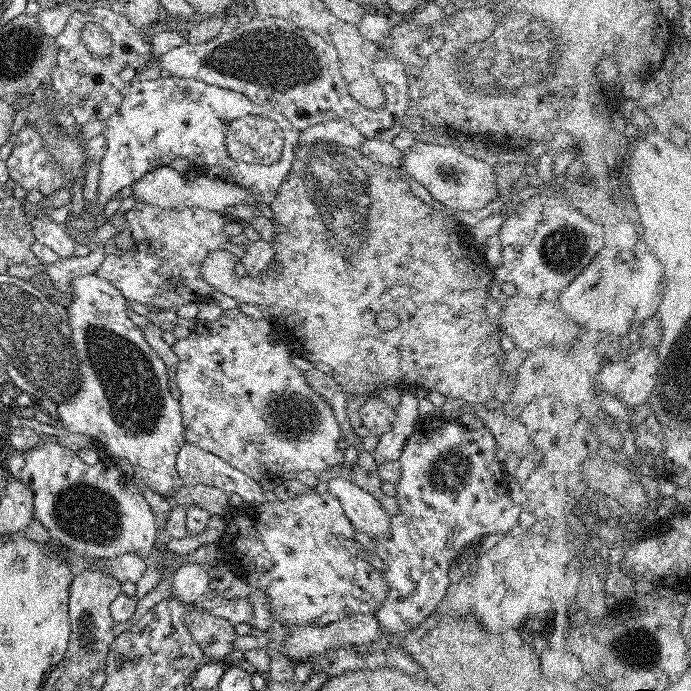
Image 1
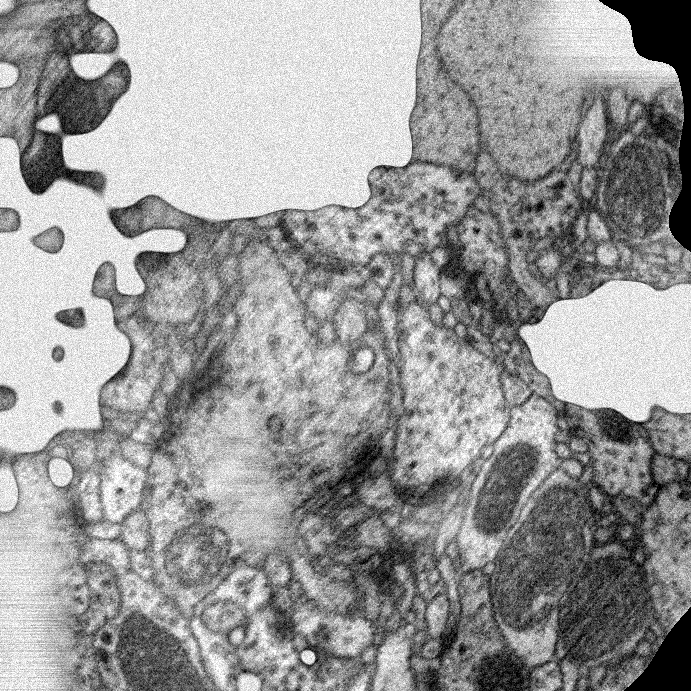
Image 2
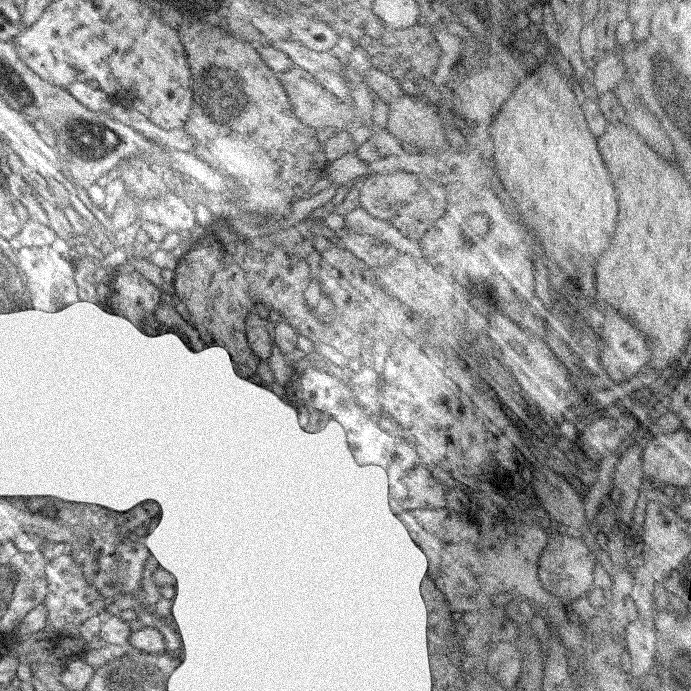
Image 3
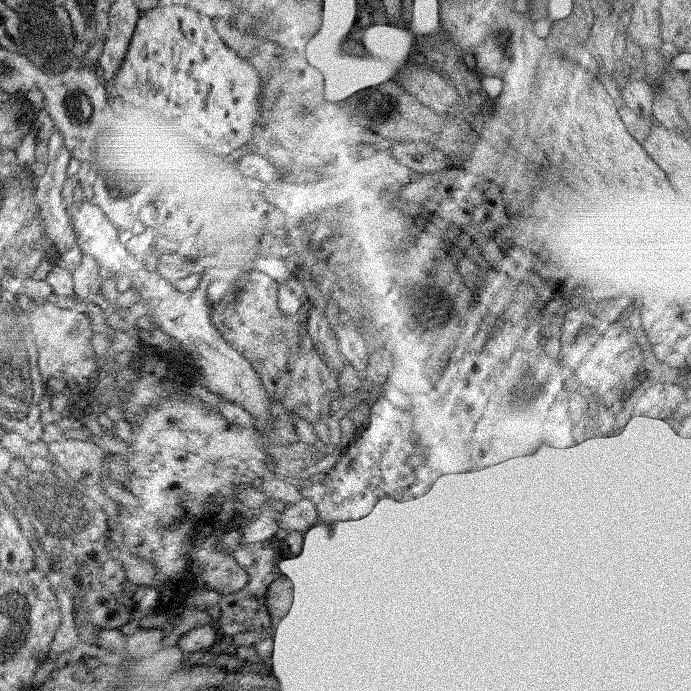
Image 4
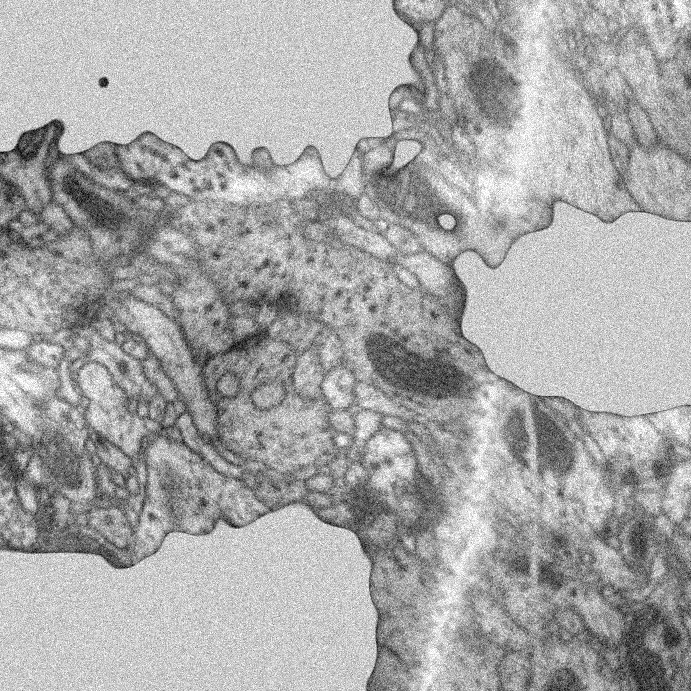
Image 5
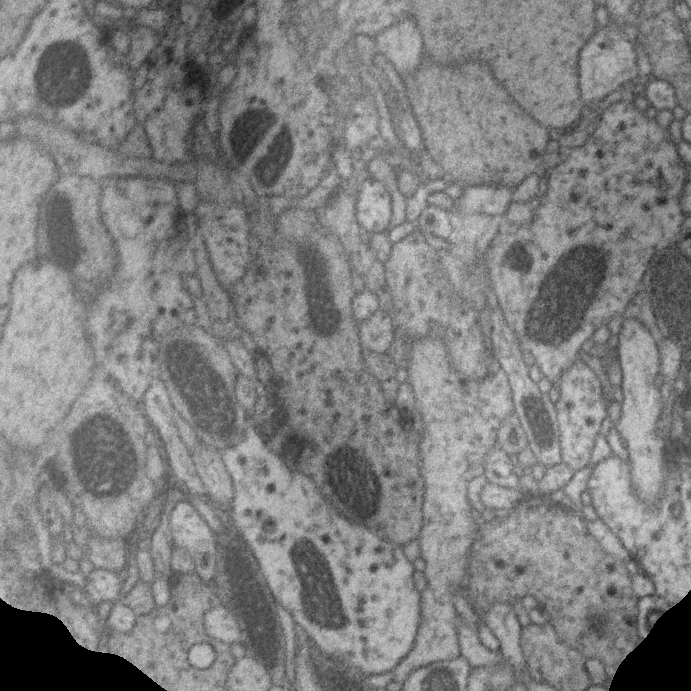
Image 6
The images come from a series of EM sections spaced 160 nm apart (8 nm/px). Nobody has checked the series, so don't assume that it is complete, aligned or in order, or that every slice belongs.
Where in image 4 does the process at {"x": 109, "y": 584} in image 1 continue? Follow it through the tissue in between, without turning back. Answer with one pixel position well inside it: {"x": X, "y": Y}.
{"x": 7, "y": 642}

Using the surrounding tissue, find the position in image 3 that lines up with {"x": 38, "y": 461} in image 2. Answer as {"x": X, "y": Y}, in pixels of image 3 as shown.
{"x": 439, "y": 83}

